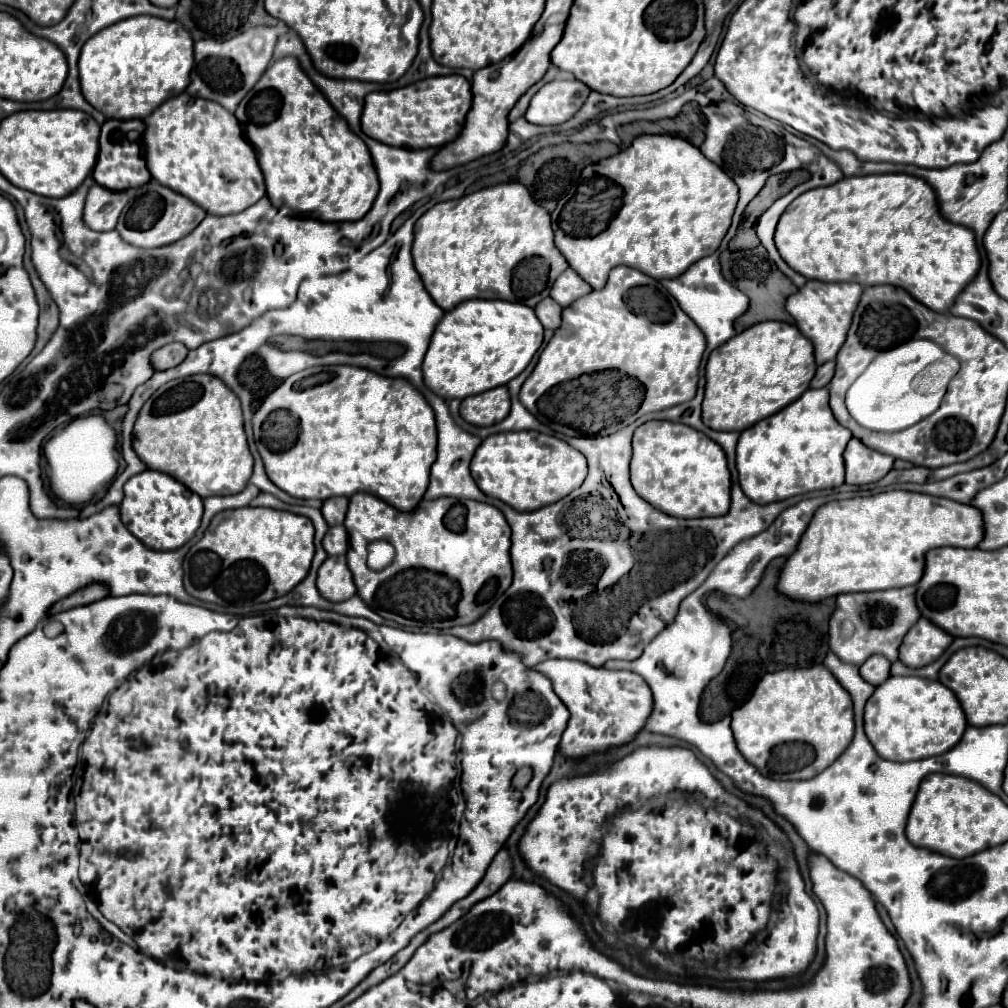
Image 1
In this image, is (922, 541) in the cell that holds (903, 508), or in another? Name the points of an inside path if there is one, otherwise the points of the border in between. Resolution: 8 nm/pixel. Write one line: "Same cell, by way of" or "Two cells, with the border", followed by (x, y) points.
Same cell, by way of (914, 524), (909, 537)

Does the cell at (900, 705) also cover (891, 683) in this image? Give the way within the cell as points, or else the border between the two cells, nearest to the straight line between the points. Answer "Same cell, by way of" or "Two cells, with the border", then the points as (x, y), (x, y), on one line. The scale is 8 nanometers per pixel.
Same cell, by way of (894, 707)

